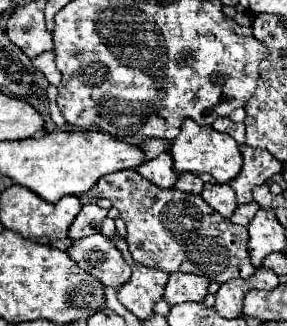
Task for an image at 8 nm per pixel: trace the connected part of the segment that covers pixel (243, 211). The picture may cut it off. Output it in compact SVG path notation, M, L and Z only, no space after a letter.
M253 201L253 203L247 203L247 205L239 205L239 207L235 209L231 221L237 223L237 225L247 227L247 225L251 223L251 217L253 217L257 211L259 211L259 205L255 205L255 201Z

